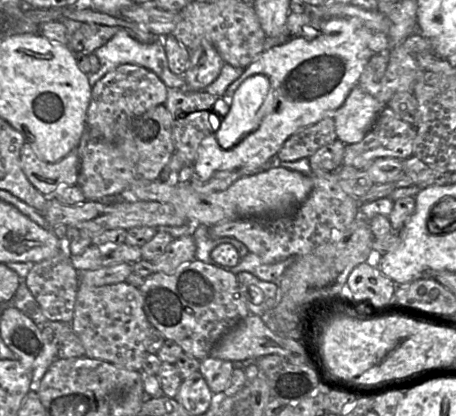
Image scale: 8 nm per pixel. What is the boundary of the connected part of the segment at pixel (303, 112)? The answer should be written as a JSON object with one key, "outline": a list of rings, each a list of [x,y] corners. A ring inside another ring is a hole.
{"outline":[[[332,17],[328,20],[323,20],[323,22],[321,23],[320,31],[316,33],[312,38],[307,38],[304,36],[294,37],[287,40],[283,44],[274,46],[270,48],[269,50],[264,51],[258,58],[256,58],[251,64],[249,64],[245,68],[243,74],[238,79],[236,79],[233,83],[230,84],[224,96],[220,97],[220,98],[224,98],[223,102],[227,106],[229,106],[229,110],[230,110],[230,104],[231,104],[233,95],[239,89],[239,87],[244,83],[244,81],[254,75],[263,74],[269,78],[269,82],[270,82],[270,89],[264,100],[264,109],[265,109],[264,118],[262,119],[261,123],[258,125],[258,127],[254,131],[252,131],[250,134],[245,136],[242,140],[240,140],[236,145],[234,145],[230,149],[223,149],[220,147],[216,139],[216,132],[202,139],[201,145],[199,146],[197,151],[196,161],[192,165],[196,176],[200,180],[209,180],[216,172],[219,172],[219,171],[231,171],[231,170],[236,170],[239,168],[247,168],[247,169],[259,168],[266,162],[271,161],[272,159],[275,159],[277,156],[277,153],[279,152],[279,150],[281,149],[285,141],[294,133],[296,133],[298,130],[311,126],[313,124],[316,124],[317,122],[322,120],[324,117],[332,116],[333,113],[343,105],[343,103],[345,102],[352,88],[359,83],[359,79],[363,69],[365,68],[367,64],[369,64],[370,58],[375,54],[375,52],[373,52],[368,47],[368,43],[373,32],[374,31],[366,27],[358,17]]]}

